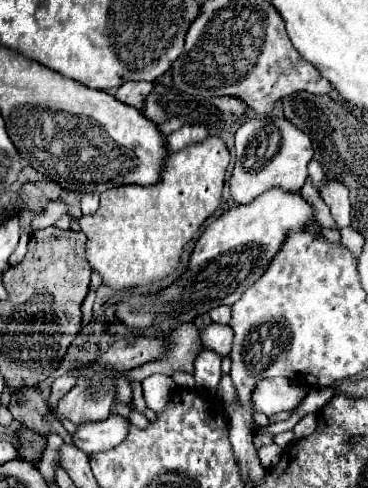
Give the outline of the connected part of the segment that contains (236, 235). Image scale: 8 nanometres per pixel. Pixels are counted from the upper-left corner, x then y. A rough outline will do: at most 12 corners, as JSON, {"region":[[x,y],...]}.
{"region":[[269,188],[205,228],[189,270],[115,318],[167,334],[235,304],[291,232],[301,192]]}

